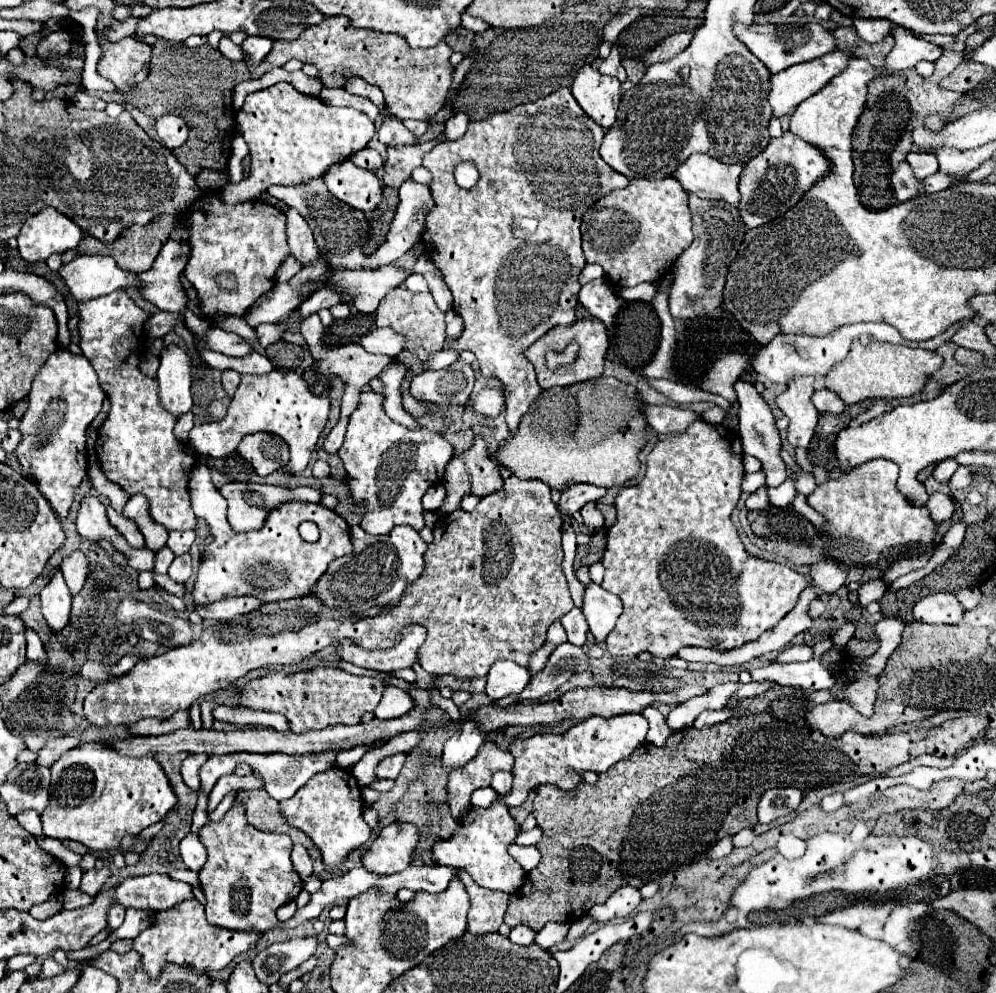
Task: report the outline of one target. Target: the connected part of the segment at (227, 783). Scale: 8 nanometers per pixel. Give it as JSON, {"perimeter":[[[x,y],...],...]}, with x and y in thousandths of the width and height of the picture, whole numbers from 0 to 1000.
{"perimeter":[[[236,778],[232,780],[224,780],[220,782],[220,787],[216,789],[214,797],[210,799],[210,807],[208,807],[208,817],[216,817],[216,813],[224,807],[224,803],[232,797],[240,797],[240,795],[260,795],[264,793],[264,787],[258,780],[250,780],[250,782],[238,782]]]}

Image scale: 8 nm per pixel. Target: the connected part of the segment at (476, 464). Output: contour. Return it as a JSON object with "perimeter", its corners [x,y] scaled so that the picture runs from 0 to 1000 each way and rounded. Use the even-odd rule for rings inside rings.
{"perimeter":[[[477,438],[475,440],[475,450],[471,454],[467,454],[465,458],[461,460],[455,460],[453,466],[449,466],[447,470],[447,478],[445,478],[445,490],[449,492],[449,501],[445,505],[445,511],[443,511],[443,517],[453,517],[457,513],[463,511],[463,503],[471,496],[479,498],[479,501],[487,501],[487,498],[493,498],[495,494],[501,494],[505,490],[505,482],[501,478],[501,472],[499,472],[499,466],[493,462],[491,458],[491,452],[489,452],[489,446],[483,438]]]}

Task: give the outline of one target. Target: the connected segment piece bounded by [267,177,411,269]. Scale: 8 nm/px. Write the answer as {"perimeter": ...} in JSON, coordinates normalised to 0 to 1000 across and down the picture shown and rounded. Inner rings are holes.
{"perimeter":[[[322,178],[310,182],[308,186],[270,188],[268,194],[274,196],[276,200],[288,204],[290,208],[296,208],[302,215],[302,219],[314,231],[316,245],[318,245],[322,257],[326,259],[328,267],[334,271],[379,271],[381,267],[395,265],[397,261],[401,261],[405,255],[409,255],[413,251],[413,247],[409,247],[409,245],[385,245],[372,257],[366,257],[364,247],[370,245],[372,225],[366,221],[366,215],[362,215],[362,212],[346,206],[344,202],[336,200],[328,192]]]}

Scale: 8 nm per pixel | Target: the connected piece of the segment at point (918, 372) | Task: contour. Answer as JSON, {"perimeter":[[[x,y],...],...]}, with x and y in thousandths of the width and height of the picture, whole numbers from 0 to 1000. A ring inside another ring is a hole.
{"perimeter":[[[874,343],[870,347],[856,345],[852,358],[834,372],[828,380],[828,390],[842,396],[848,406],[862,406],[868,402],[901,402],[925,396],[935,378],[947,368],[947,360],[939,353],[915,351],[909,347],[895,347]]]}

